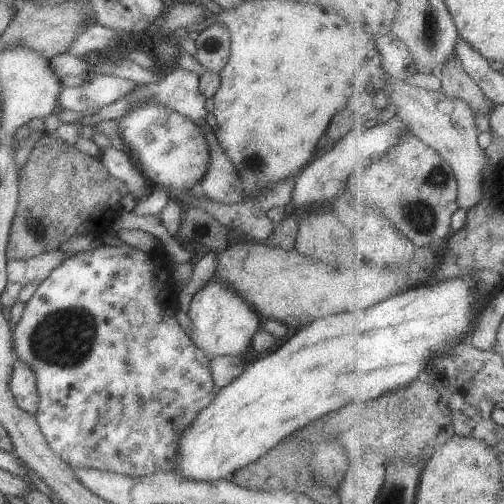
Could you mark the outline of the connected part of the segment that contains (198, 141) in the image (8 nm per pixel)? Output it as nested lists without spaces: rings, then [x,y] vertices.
[[[146,104],[146,106],[138,106],[132,108],[126,116],[122,116],[117,121],[118,136],[124,142],[126,151],[129,151],[130,157],[135,161],[136,166],[140,168],[142,174],[150,182],[151,186],[154,184],[162,184],[162,186],[169,186],[174,192],[197,189],[198,182],[204,178],[206,170],[208,170],[208,162],[210,162],[210,148],[206,142],[204,132],[188,120],[183,114],[168,108],[166,104]]]

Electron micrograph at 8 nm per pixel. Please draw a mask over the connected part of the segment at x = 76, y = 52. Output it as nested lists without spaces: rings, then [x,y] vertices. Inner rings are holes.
[[[96,23],[80,34],[66,52],[77,58],[84,59],[91,52],[113,48],[116,36],[114,30]]]

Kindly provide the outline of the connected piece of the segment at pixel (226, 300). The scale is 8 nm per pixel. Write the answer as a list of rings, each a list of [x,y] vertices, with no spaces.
[[[214,276],[194,294],[189,317],[193,332],[190,338],[210,358],[218,355],[244,356],[250,350],[253,336],[261,328],[262,318],[259,312],[222,277]]]

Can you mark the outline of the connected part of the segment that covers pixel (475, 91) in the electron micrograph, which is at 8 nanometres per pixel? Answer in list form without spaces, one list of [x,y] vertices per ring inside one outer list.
[[[452,57],[439,75],[442,90],[451,97],[467,100],[478,114],[491,114],[495,110],[493,100],[485,93],[484,87],[465,69],[462,59]]]

